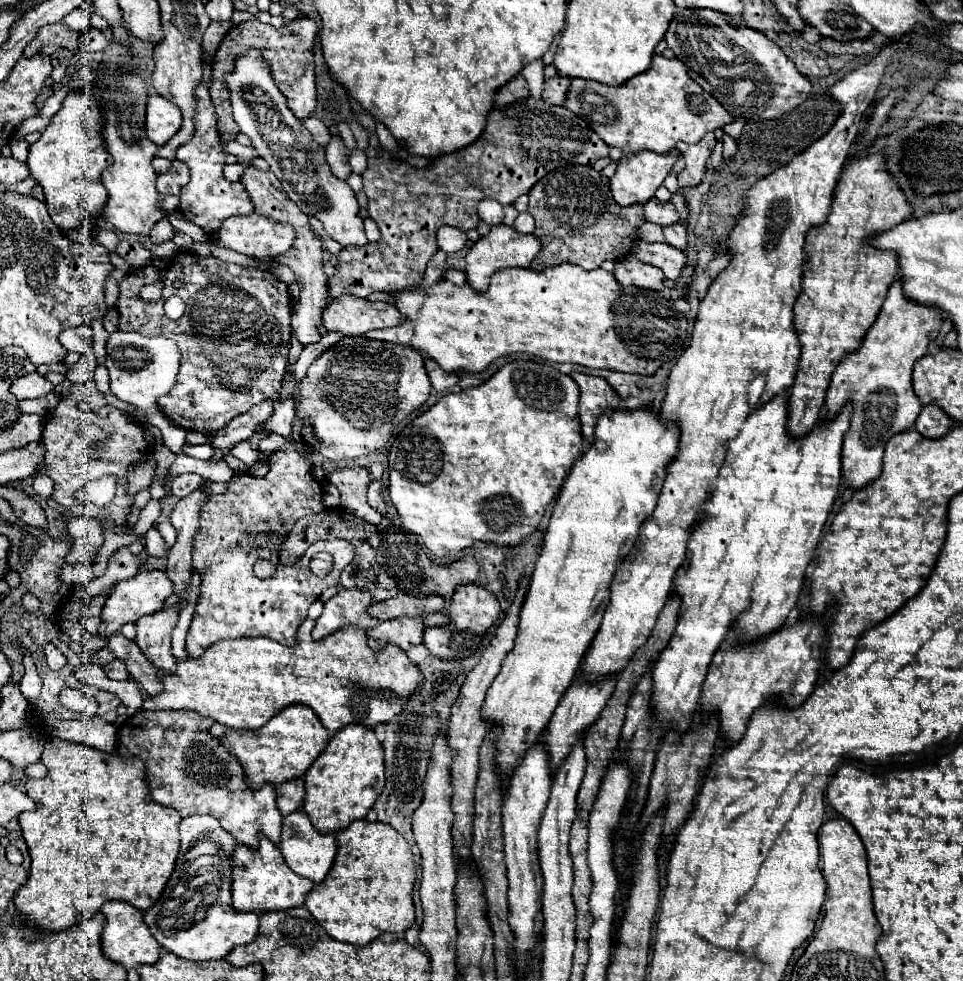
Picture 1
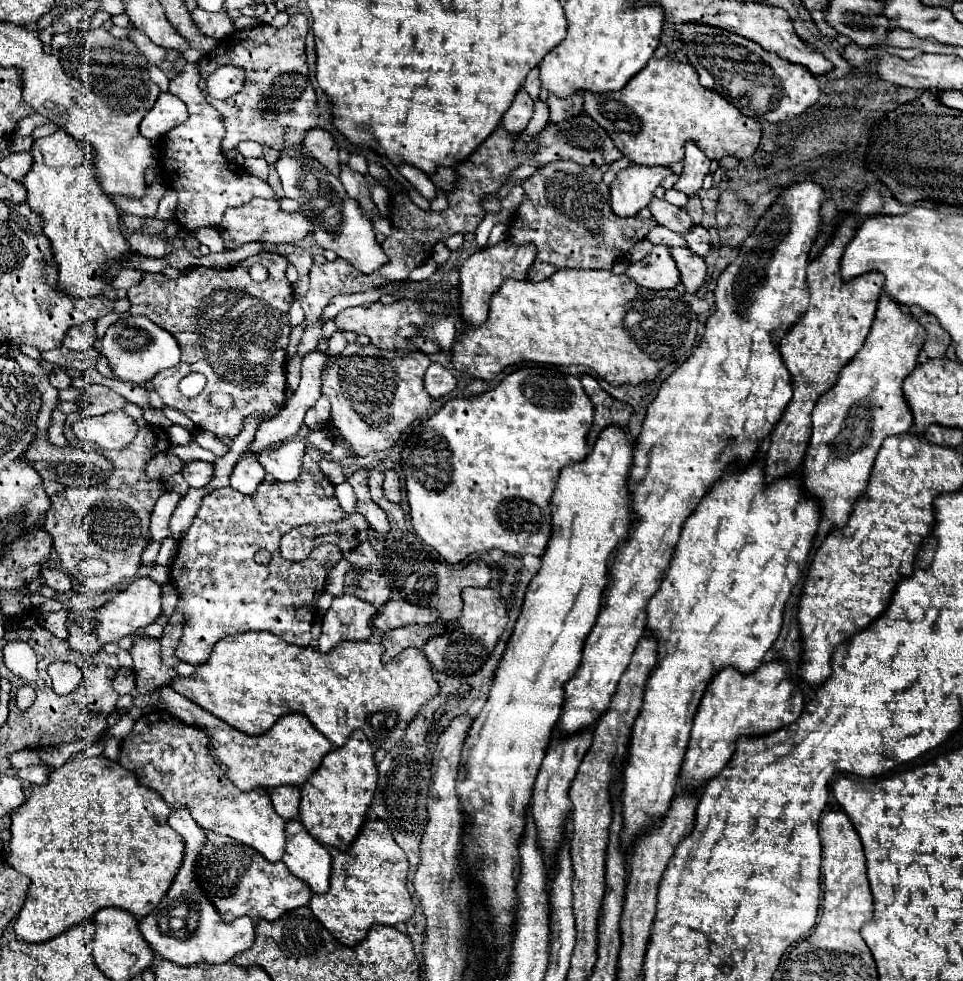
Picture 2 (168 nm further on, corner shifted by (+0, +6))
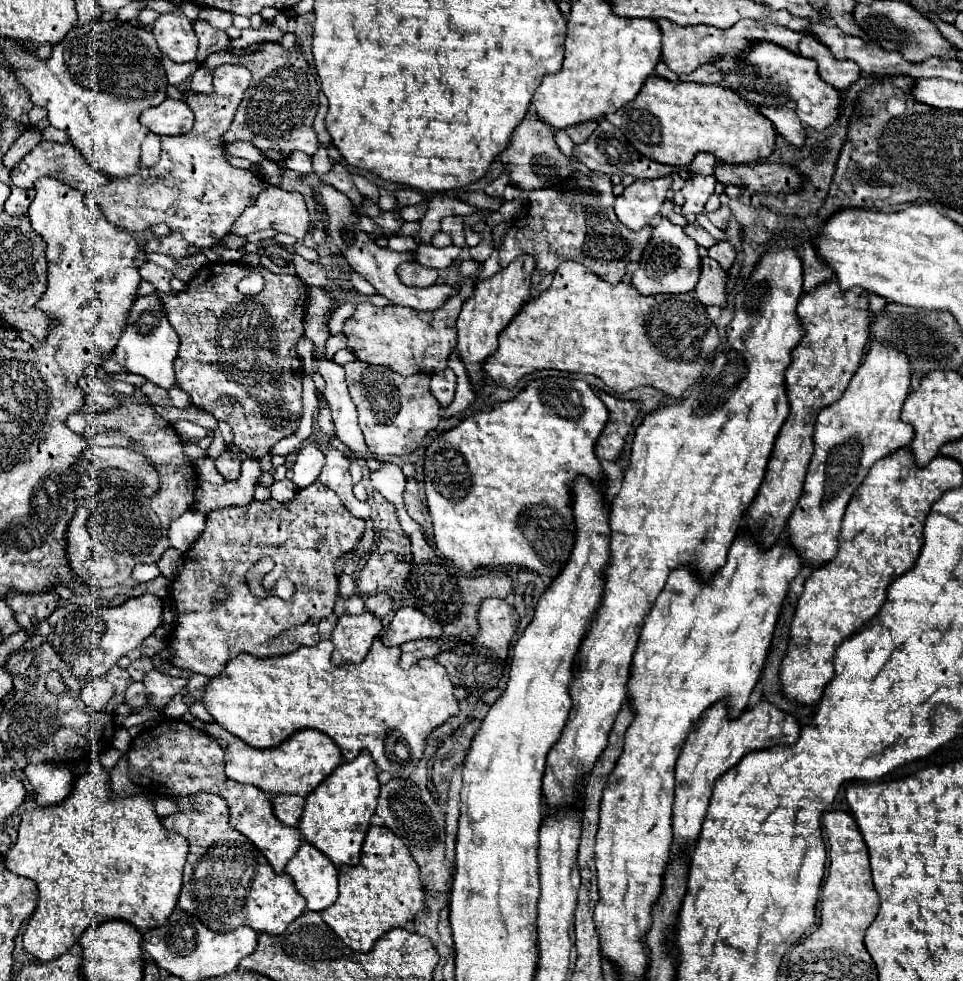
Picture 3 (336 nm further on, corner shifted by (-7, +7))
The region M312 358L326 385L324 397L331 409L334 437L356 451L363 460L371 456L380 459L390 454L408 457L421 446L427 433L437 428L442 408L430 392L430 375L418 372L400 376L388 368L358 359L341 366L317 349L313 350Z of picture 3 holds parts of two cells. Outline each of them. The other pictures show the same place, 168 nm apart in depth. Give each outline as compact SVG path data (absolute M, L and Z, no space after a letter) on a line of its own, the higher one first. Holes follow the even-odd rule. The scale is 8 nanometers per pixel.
M317 349L313 350L312 358L318 366L318 374L322 376L326 385L324 397L331 409L335 427L334 437L351 451L356 451L363 460L370 458L363 432L358 426L358 413L349 394L344 368L317 352Z
M358 359L342 367L345 371L346 384L351 400L355 403L357 409L358 426L361 432L363 432L363 437L371 456L378 459L381 456L389 456L390 454L408 457L421 446L421 442L423 442L427 433L431 432L433 428L437 428L442 417L442 408L430 392L430 375L418 372L407 377L400 376L396 372L388 370L388 368L367 364Z

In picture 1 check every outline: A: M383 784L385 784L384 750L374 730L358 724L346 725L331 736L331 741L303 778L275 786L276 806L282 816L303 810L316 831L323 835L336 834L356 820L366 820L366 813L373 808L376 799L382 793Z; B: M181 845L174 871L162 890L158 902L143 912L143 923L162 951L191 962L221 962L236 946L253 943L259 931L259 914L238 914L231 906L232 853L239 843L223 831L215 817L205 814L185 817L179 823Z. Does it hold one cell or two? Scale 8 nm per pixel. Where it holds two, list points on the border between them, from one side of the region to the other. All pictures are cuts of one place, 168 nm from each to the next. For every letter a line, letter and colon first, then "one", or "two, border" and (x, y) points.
A: two, border (303, 778), (304, 795), (301, 809)
B: one

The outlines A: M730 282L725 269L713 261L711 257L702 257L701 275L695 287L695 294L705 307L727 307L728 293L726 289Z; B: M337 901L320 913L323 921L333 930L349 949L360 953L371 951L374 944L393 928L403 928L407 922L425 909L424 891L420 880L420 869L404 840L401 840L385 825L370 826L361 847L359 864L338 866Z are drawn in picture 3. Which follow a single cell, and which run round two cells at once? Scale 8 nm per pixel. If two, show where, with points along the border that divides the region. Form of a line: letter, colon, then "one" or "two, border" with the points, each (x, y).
A: one
B: one

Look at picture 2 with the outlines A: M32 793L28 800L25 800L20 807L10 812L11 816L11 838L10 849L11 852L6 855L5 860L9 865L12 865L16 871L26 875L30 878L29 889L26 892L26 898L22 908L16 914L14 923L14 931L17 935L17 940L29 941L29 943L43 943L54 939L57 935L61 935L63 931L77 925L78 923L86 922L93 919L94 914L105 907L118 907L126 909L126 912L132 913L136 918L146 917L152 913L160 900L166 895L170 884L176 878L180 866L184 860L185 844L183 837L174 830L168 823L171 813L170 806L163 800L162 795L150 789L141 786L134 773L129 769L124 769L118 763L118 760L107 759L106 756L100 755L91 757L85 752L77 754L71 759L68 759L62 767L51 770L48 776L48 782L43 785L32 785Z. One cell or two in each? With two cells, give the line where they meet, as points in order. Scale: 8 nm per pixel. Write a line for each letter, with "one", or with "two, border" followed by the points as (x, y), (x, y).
A: one

